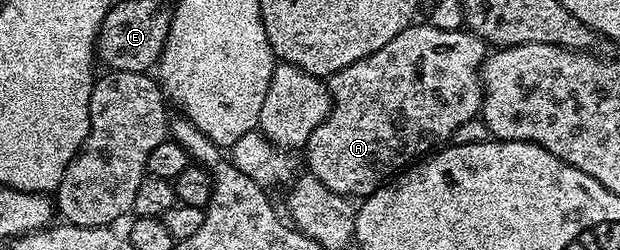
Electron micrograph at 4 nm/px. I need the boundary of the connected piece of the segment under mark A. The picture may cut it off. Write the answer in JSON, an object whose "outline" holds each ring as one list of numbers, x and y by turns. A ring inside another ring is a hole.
{"outline":[[410,25,406,29,402,29,402,33,398,33,398,37,394,37,394,41,382,45,382,49,378,49,378,53,374,53,368,59,354,61,354,65,334,73,327,80,328,91,332,95,332,111,326,117,326,121,322,121,322,125,318,125,318,129,314,129,314,133,310,133,306,144,306,152,308,151,307,170,326,189,332,190,334,194,345,197,353,197,352,195,367,197,371,195,372,192,383,187,385,182,391,180,401,169,407,168,413,161,427,156,433,149,447,144,451,140,452,134,458,129,458,125,475,119,481,114,484,102,484,89,480,82,480,66,483,65,486,58,486,44,484,40,479,39,477,35,472,34,467,29,447,31,446,29,438,29,431,25,425,25,425,27,416,26]]}

